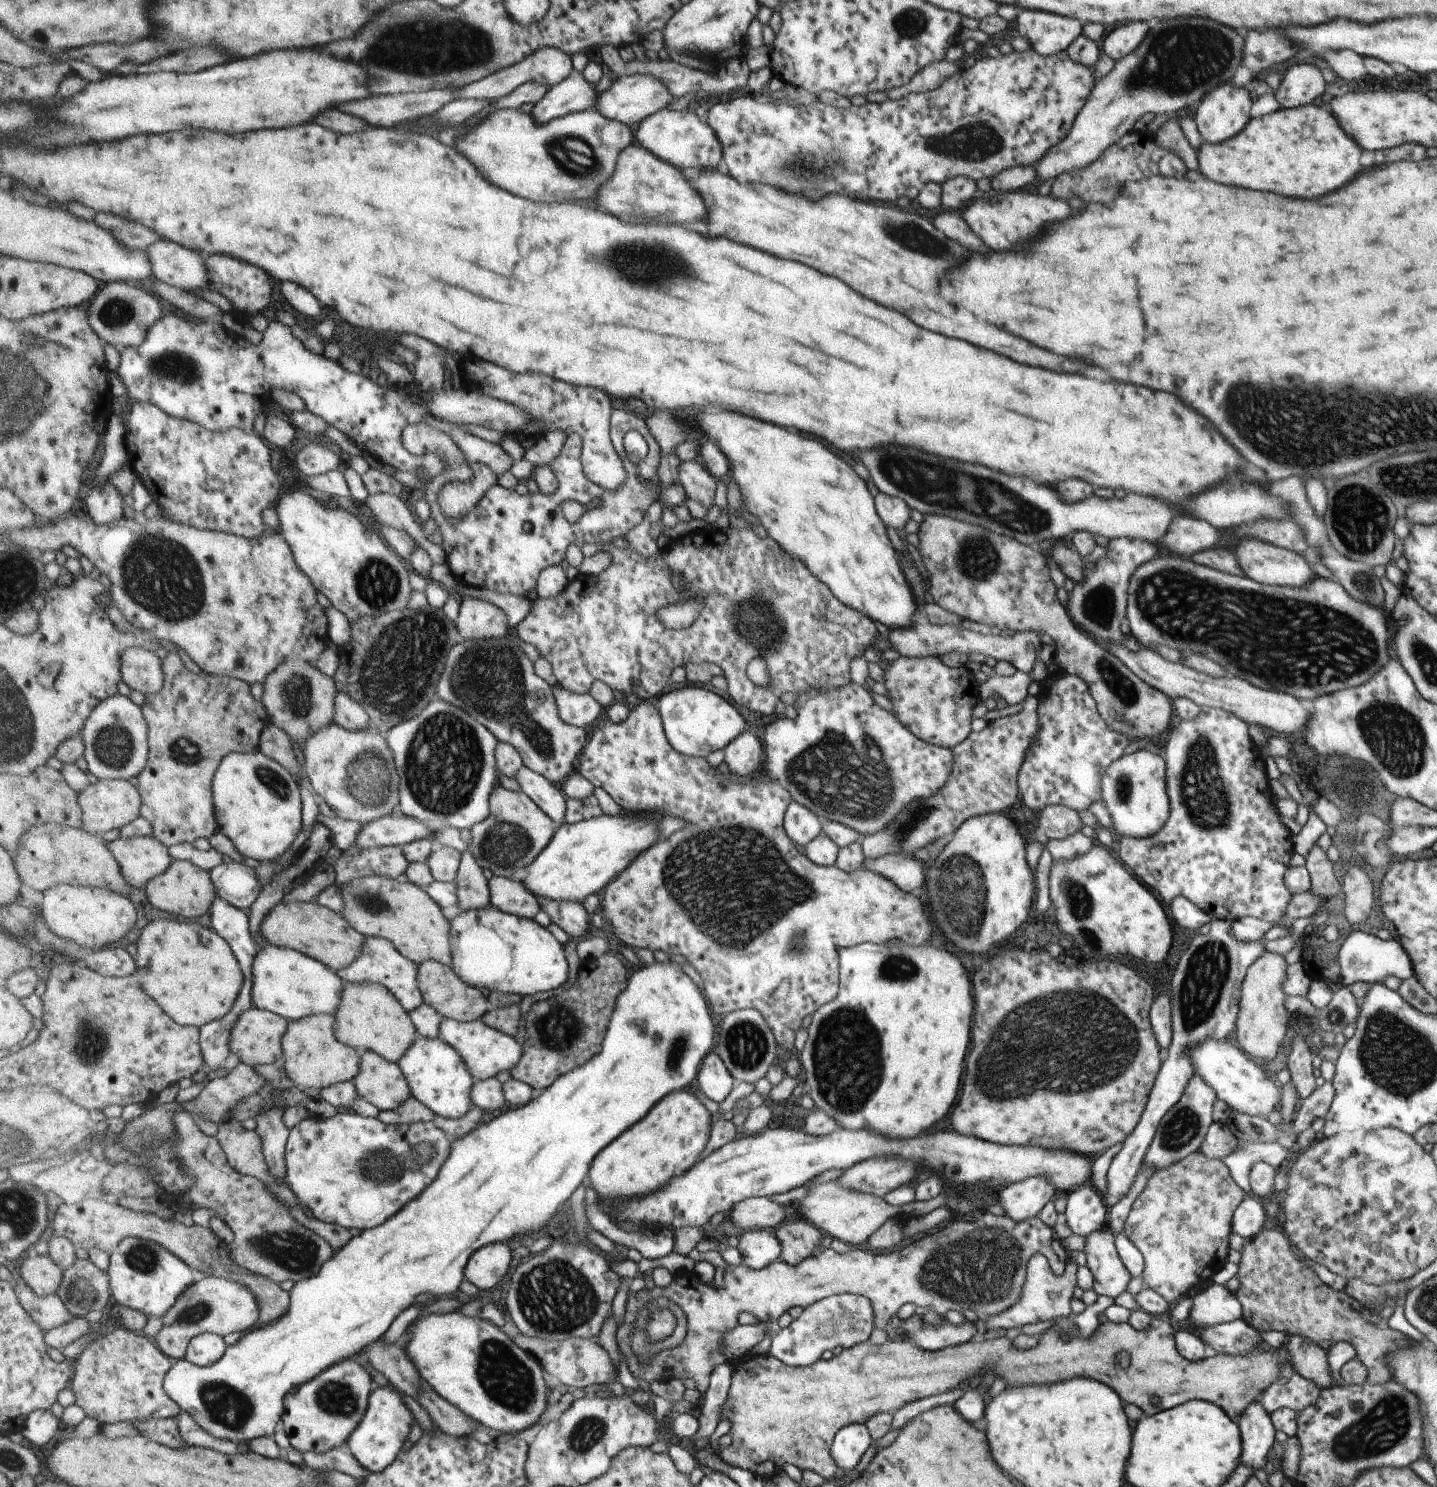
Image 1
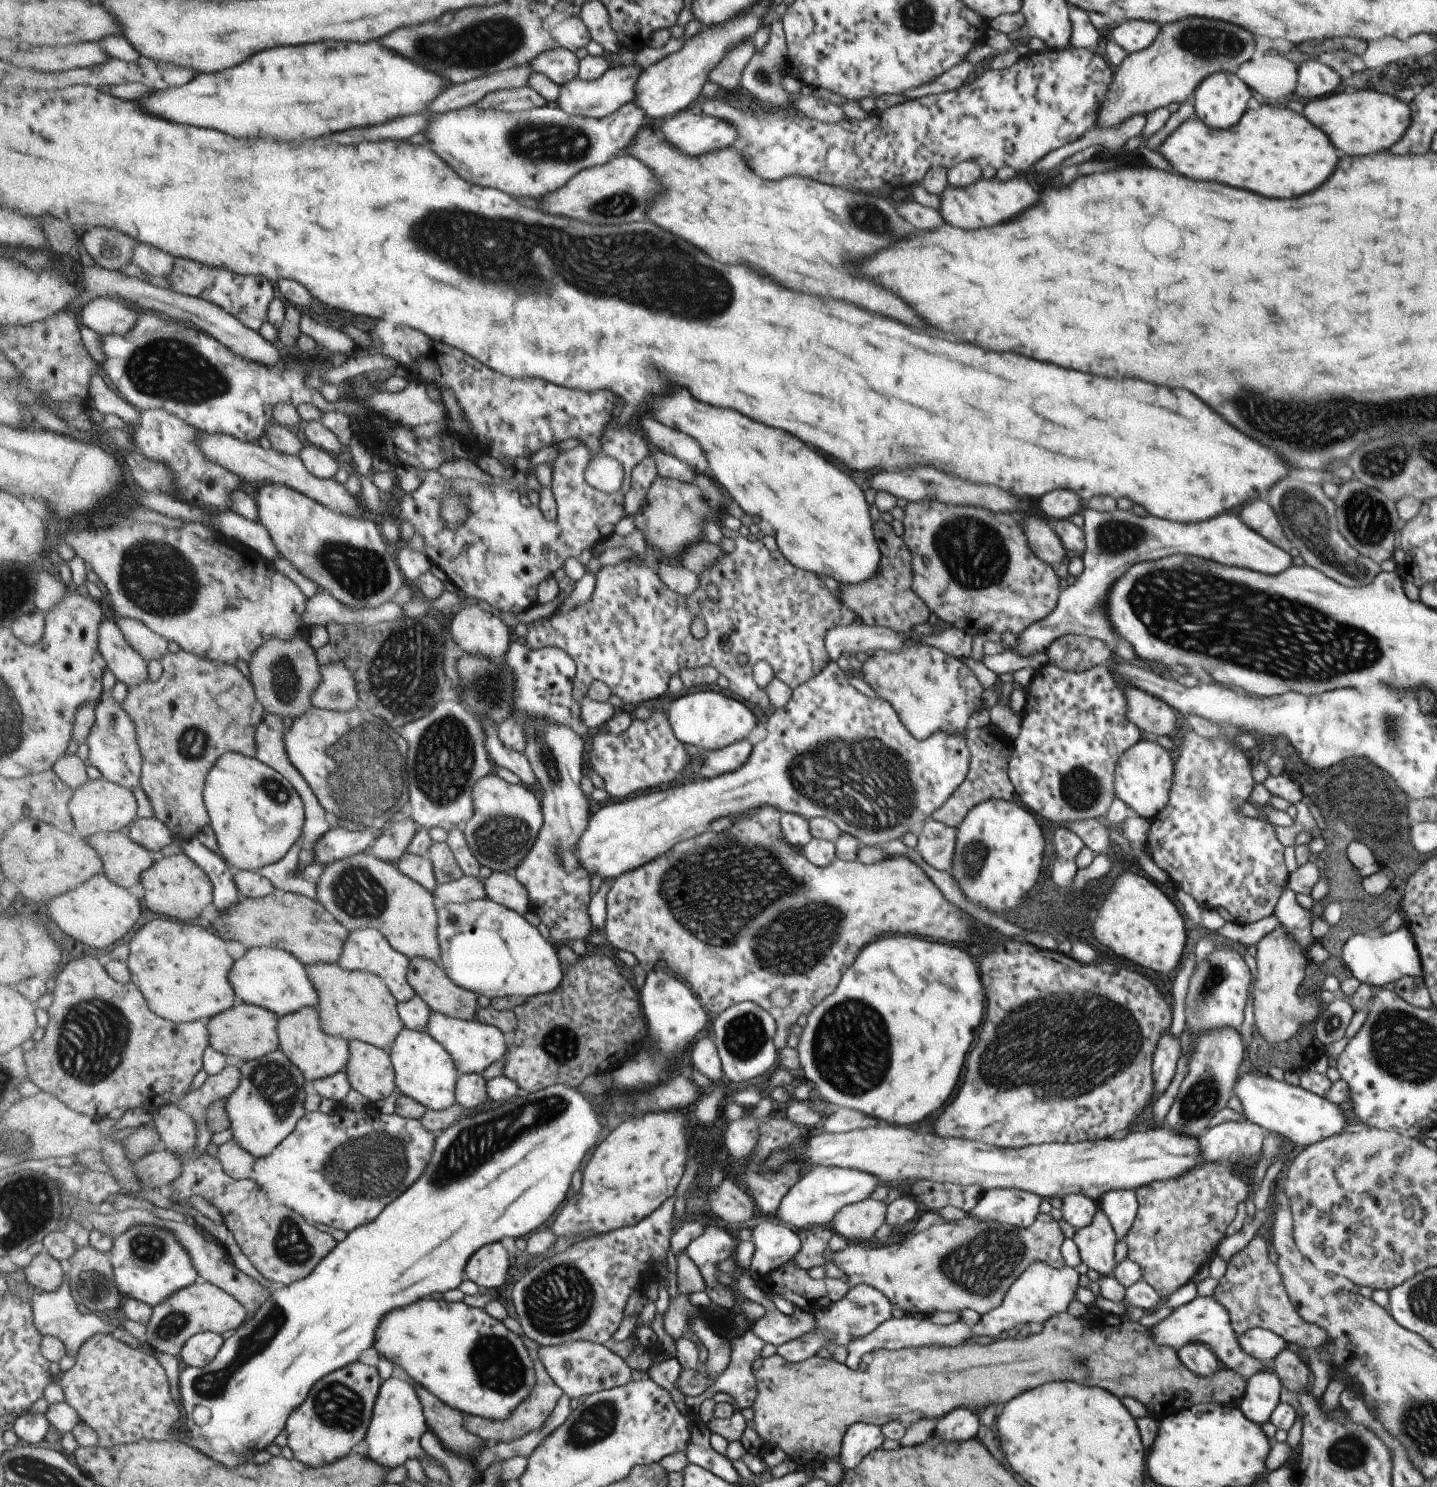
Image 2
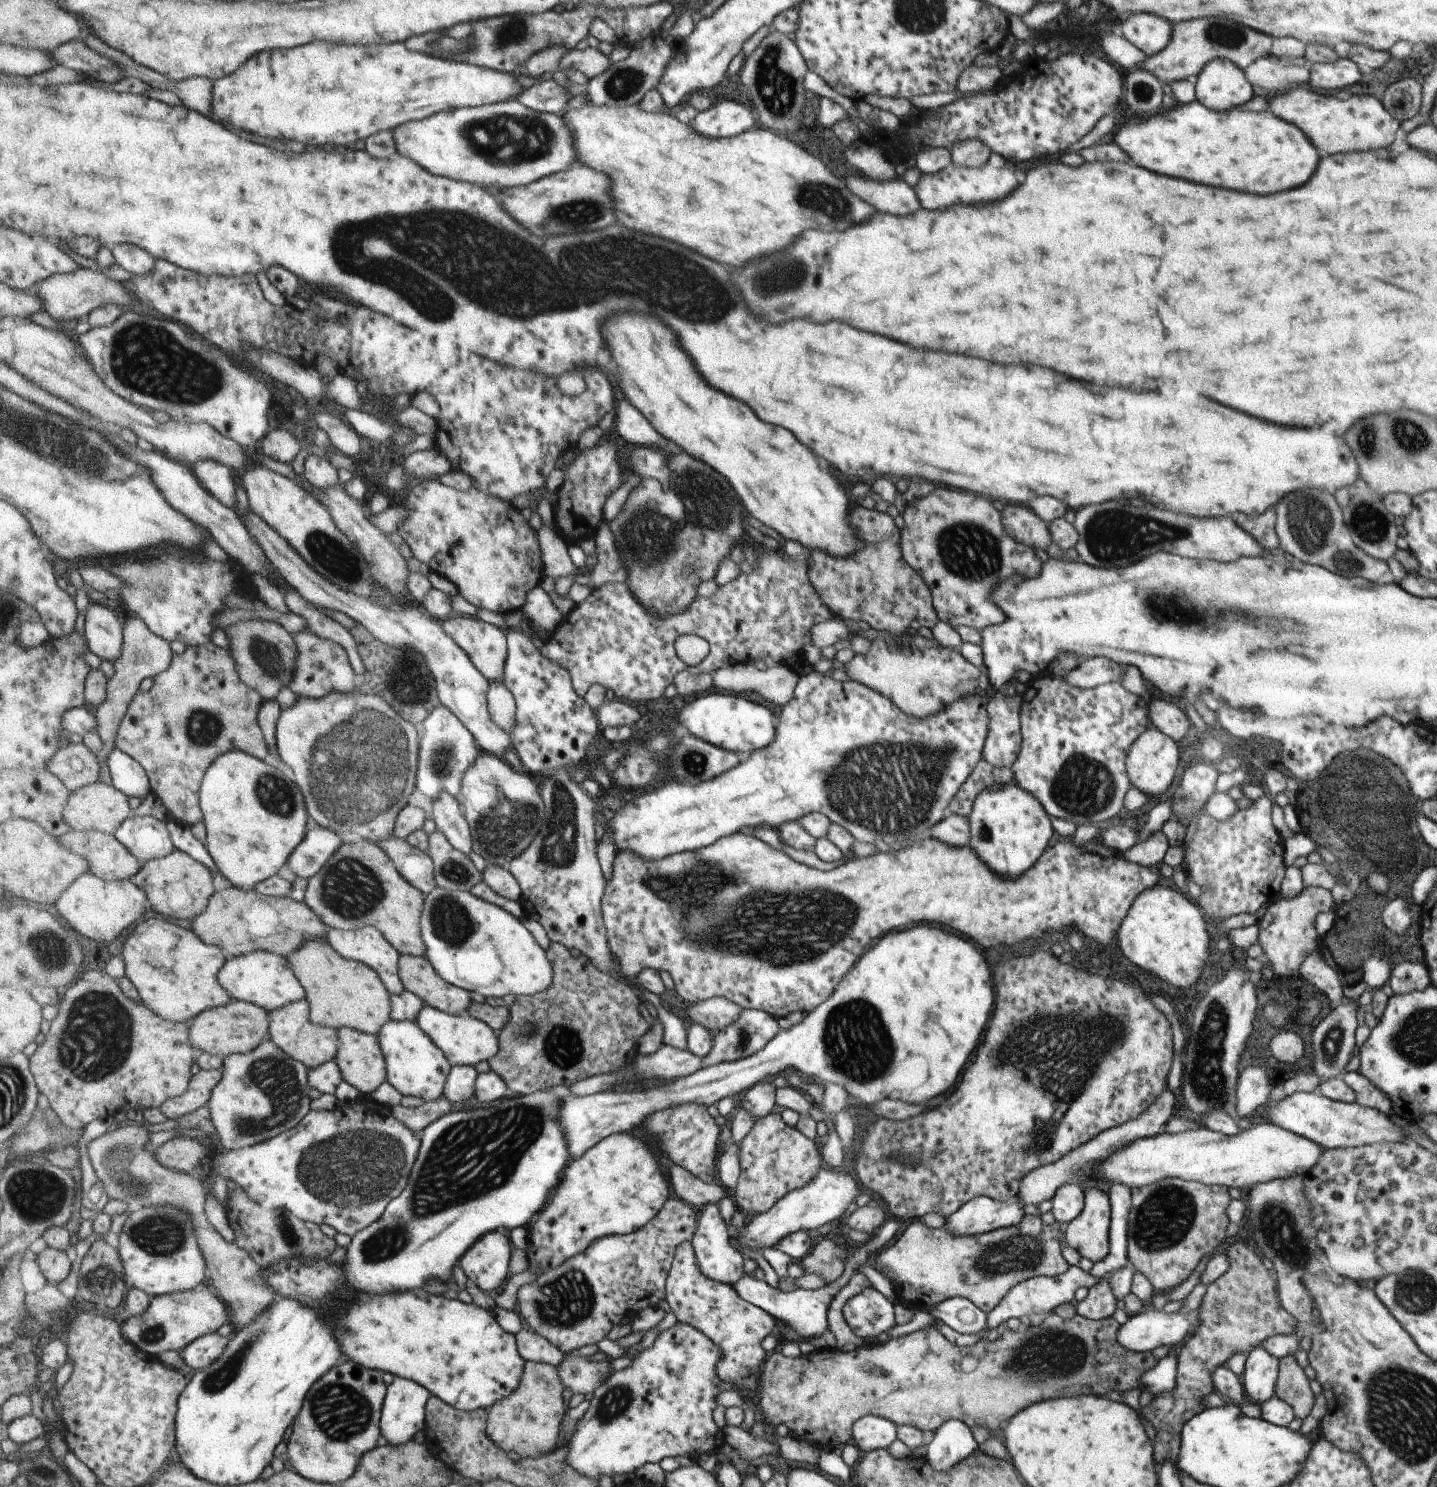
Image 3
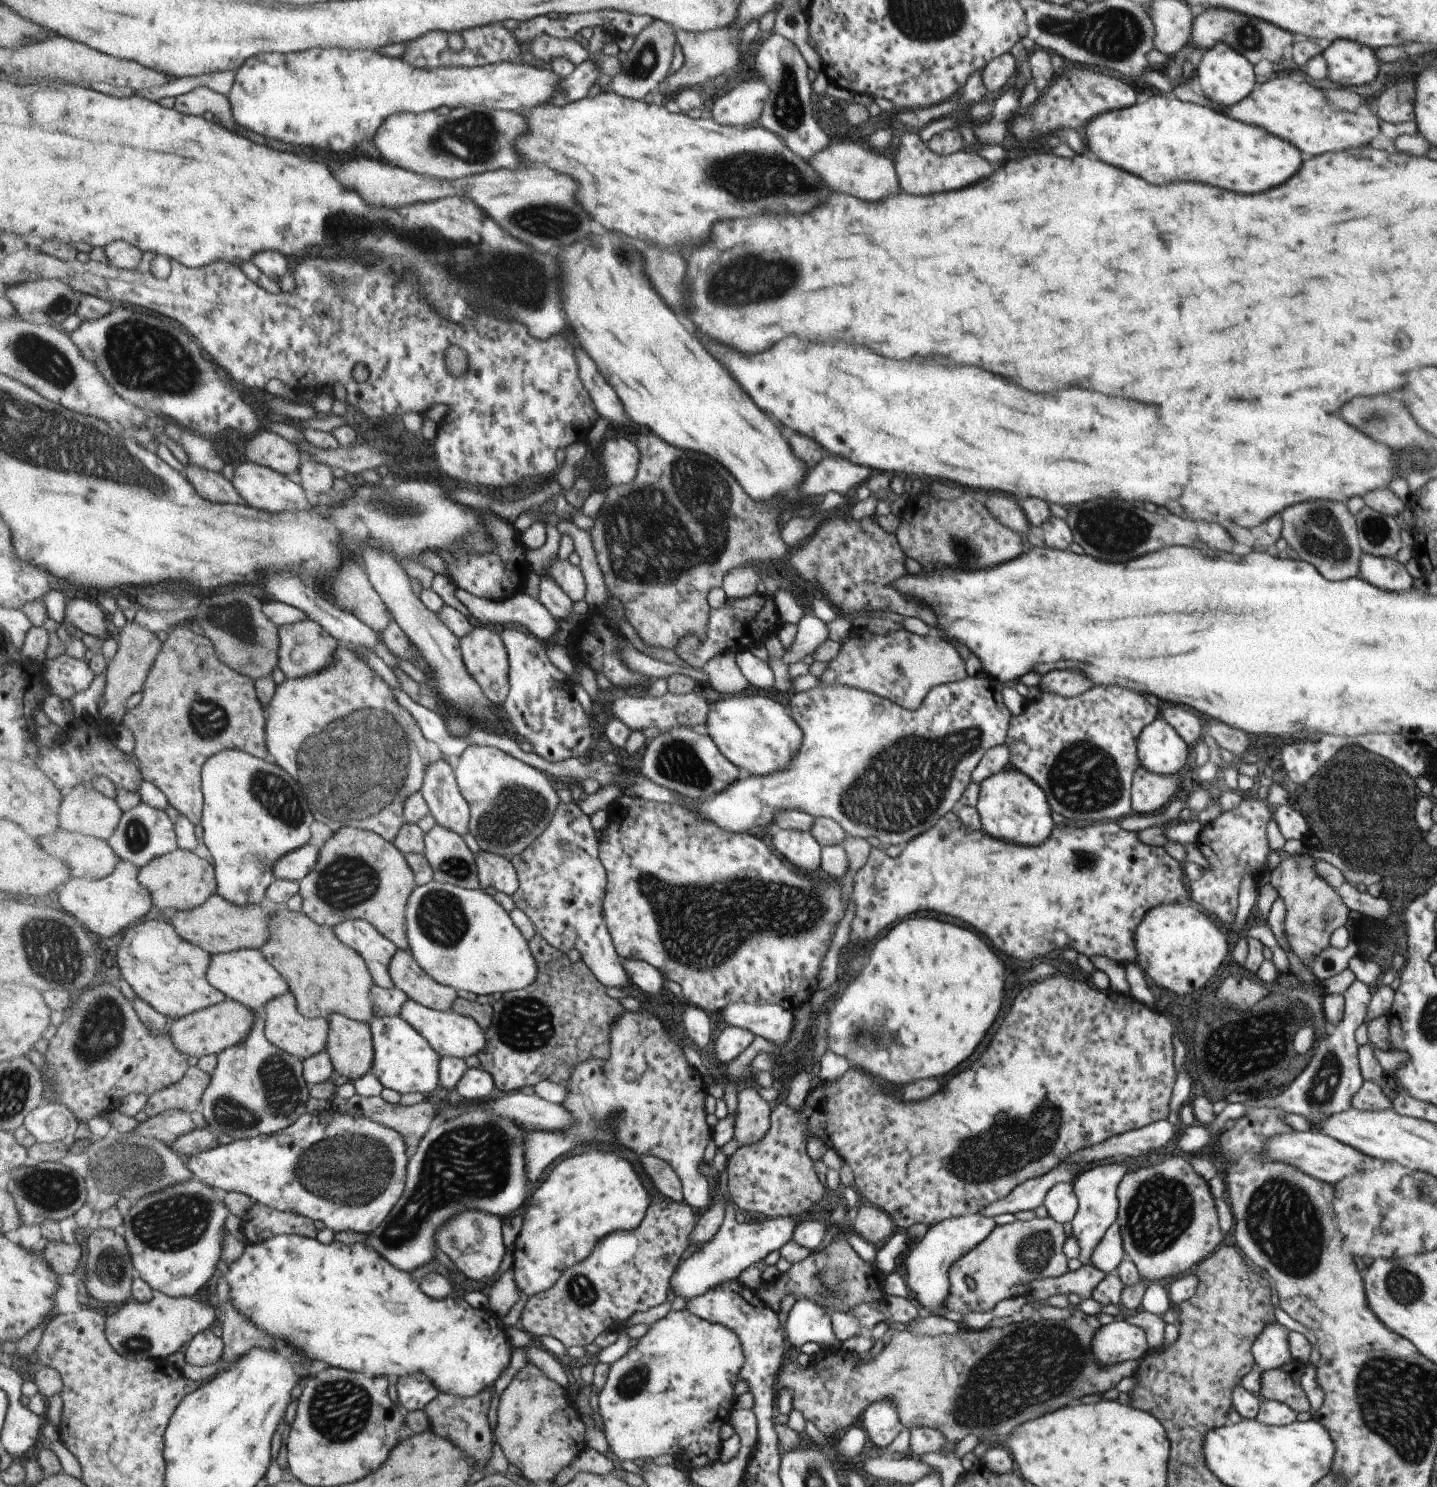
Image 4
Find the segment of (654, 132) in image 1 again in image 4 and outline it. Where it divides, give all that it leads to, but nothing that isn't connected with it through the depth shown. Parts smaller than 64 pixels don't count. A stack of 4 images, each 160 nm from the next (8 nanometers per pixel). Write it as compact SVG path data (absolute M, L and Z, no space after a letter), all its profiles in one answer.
M747 78L725 96L715 99L712 117L721 126L753 126L759 119L761 102L767 94L769 90L759 78Z

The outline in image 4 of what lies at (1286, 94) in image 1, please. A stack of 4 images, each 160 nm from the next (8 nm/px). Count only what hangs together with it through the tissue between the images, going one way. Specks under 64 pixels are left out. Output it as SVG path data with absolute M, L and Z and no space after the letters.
M1335 40L1323 54L1327 78L1344 88L1369 84L1377 76L1378 66L1371 48L1351 40Z

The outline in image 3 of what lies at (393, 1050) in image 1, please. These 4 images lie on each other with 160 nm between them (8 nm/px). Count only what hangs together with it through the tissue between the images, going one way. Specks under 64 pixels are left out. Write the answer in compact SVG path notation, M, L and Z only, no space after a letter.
M327 939L305 941L303 946L288 954L286 959L306 988L306 998L310 1002L310 1017L315 1023L336 1029L351 1027L377 1035L382 1026L392 1019L392 994L387 990L379 973L364 962L344 957Z

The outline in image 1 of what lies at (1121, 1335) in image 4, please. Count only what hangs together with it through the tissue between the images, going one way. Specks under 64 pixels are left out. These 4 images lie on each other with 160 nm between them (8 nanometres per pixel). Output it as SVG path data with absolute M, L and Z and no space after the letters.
M1211 1283L1191 1299L1189 1316L1181 1326L1188 1330L1192 1325L1214 1327L1237 1320L1240 1316L1241 1307L1235 1293L1228 1292L1222 1285Z

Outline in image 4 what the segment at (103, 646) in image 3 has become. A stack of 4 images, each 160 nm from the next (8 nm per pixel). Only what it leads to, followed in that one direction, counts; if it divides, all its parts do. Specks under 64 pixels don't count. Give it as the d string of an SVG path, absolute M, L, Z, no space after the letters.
M71 598L66 602L64 620L68 623L70 632L83 632L107 642L111 636L107 634L109 618L105 614L97 603L87 598Z

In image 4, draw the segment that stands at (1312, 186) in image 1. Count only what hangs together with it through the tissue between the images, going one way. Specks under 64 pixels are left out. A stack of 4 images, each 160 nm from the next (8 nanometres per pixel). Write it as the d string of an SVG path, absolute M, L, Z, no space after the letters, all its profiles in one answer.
M1170 92L1153 94L1141 104L1103 112L1093 116L1082 130L1081 138L1085 138L1085 148L1091 156L1113 164L1125 172L1131 172L1151 184L1169 184L1169 182L1203 182L1223 190L1239 192L1239 194L1255 194L1269 190L1283 180L1287 180L1299 168L1299 152L1287 144L1285 140L1271 136L1267 130L1259 126L1249 126L1239 120L1233 120L1221 112L1212 111L1199 104L1181 102Z

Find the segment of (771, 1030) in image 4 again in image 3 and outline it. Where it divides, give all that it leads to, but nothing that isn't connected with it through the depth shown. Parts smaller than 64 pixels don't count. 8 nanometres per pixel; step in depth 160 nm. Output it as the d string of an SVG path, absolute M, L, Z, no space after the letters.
M713 997L712 999L687 1006L685 1010L686 1023L701 1023L710 1031L717 1033L727 1025L734 1023L742 1014L738 1004L729 1001L725 997Z

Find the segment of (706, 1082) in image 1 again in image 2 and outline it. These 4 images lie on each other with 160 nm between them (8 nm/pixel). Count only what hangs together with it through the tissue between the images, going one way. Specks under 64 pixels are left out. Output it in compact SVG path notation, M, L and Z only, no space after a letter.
M704 1037L695 1041L695 1046L689 1052L693 1064L699 1067L715 1085L725 1081L724 1068L716 1041Z

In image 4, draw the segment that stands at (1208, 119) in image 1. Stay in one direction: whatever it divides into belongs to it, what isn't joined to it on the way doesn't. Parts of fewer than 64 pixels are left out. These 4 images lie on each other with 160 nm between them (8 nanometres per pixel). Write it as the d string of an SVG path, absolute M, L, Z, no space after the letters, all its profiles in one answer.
M1221 43L1211 46L1209 50L1205 50L1201 54L1195 78L1194 85L1196 90L1211 102L1223 106L1223 108L1227 108L1227 106L1231 108L1239 100L1243 100L1245 96L1249 96L1251 90L1256 85L1253 66L1237 50L1233 50L1227 44Z

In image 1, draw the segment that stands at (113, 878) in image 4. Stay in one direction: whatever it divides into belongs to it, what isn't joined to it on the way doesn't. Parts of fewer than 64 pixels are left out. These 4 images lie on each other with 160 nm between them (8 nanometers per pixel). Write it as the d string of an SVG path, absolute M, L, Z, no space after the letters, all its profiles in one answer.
M62 884L40 895L41 911L48 927L74 947L104 949L123 940L137 924L137 908L127 895L110 888Z

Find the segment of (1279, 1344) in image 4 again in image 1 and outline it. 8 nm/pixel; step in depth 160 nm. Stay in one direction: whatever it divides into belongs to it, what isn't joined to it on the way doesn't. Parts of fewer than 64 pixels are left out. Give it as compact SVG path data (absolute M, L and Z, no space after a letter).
M1251 1401L1238 1416L1242 1456L1240 1464L1251 1466L1252 1470L1268 1469L1274 1459L1276 1446L1274 1428L1268 1413L1258 1401Z

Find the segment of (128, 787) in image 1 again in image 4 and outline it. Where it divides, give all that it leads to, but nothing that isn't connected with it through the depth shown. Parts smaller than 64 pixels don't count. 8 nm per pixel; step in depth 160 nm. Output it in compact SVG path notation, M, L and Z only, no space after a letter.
M80 785L62 800L60 829L109 841L118 831L122 816L114 797L94 786Z

